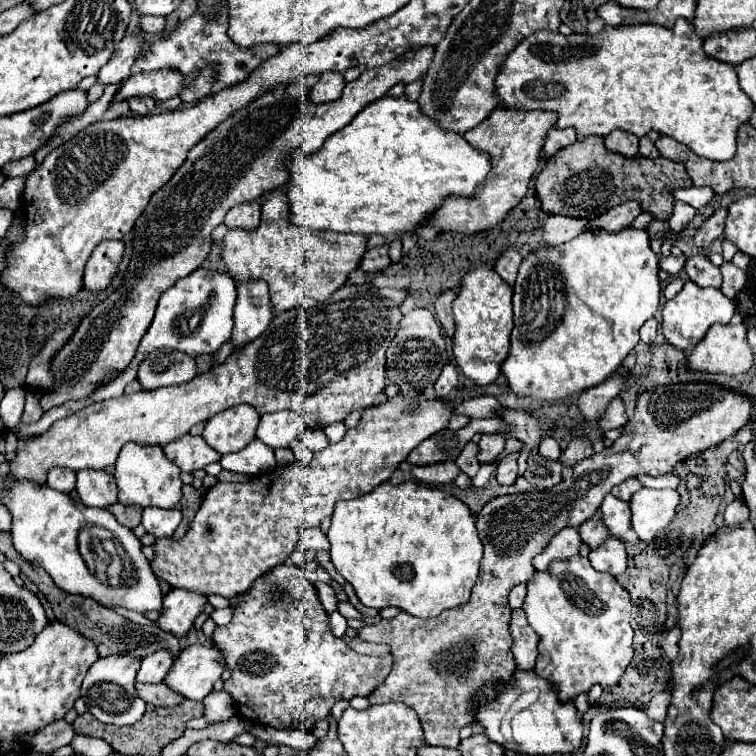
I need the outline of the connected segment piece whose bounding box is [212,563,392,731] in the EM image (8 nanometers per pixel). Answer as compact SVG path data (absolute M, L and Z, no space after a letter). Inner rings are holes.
M278 565L270 573L260 575L252 587L238 595L240 601L230 605L234 609L232 621L224 627L216 625L212 643L226 657L232 677L224 683L224 691L232 695L238 713L246 719L268 725L274 729L302 729L310 731L312 725L330 715L338 699L352 699L356 695L368 697L392 669L392 655L368 657L354 653L342 639L330 631L328 613L324 611L316 587L306 579L304 571L296 565Z

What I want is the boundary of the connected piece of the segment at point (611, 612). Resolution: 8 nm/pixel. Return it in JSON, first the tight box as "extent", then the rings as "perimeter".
{"extent":[524,555,632,701],"perimeter":[[[574,555],[566,561],[550,563],[546,571],[536,571],[534,577],[528,581],[528,595],[524,601],[524,611],[528,623],[538,633],[538,661],[536,673],[548,681],[552,681],[558,691],[560,699],[568,701],[574,699],[578,693],[588,691],[592,685],[600,683],[602,687],[616,685],[626,671],[628,663],[632,661],[632,627],[630,627],[630,593],[616,581],[616,577],[606,575],[602,571],[594,571],[590,567],[588,557]]]}

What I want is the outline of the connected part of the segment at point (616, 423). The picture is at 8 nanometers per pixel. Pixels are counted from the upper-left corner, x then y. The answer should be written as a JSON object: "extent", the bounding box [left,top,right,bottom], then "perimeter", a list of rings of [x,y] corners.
{"extent":[598,397,628,431],"perimeter":[[[620,397],[620,399],[610,401],[606,413],[602,415],[602,419],[600,419],[598,423],[600,423],[600,427],[606,431],[606,429],[618,429],[618,427],[622,427],[626,421],[628,421],[628,415],[626,415],[626,407],[624,407],[622,397]]]}

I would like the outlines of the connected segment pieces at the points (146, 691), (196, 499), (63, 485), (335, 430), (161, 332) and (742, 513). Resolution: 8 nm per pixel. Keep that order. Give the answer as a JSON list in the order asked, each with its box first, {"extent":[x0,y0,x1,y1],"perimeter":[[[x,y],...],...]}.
[{"extent":[136,683,182,707],"perimeter":[[[136,683],[136,691],[140,699],[144,699],[146,703],[152,703],[154,707],[174,707],[182,703],[182,697],[176,691],[170,691],[170,687],[166,687],[164,683],[158,683],[156,687]]]},{"extent":[174,485,204,539],"perimeter":[[[186,485],[182,489],[182,501],[180,501],[180,511],[182,511],[182,523],[178,525],[178,529],[174,531],[174,539],[182,539],[202,503],[202,497],[204,497],[204,491],[202,489],[194,489],[192,485]]]},{"extent":[46,467,76,493],"perimeter":[[[52,467],[50,473],[46,473],[46,483],[62,493],[70,493],[76,485],[76,473],[70,469],[62,469],[62,467]]]},{"extent":[324,423,346,443],"perimeter":[[[334,423],[334,425],[328,425],[328,427],[324,429],[324,433],[326,433],[326,437],[330,439],[330,443],[336,443],[338,439],[344,437],[346,427],[344,427],[344,423]]]},{"extent":[18,267,236,435],"perimeter":[[[198,267],[190,275],[178,279],[178,283],[174,283],[174,287],[170,287],[170,289],[166,289],[162,293],[162,299],[158,301],[158,307],[156,307],[154,321],[152,321],[150,329],[146,331],[146,335],[142,337],[138,353],[132,359],[126,373],[123,373],[106,386],[98,388],[87,399],[70,401],[70,403],[58,405],[54,409],[48,409],[40,417],[40,421],[36,421],[32,425],[20,423],[18,425],[20,433],[22,435],[24,433],[28,433],[28,435],[32,435],[32,433],[34,435],[42,435],[42,433],[46,433],[50,429],[52,423],[56,423],[60,419],[66,419],[72,413],[76,413],[76,411],[80,411],[80,409],[84,409],[88,405],[123,395],[126,385],[137,378],[138,367],[142,359],[154,349],[170,347],[170,349],[184,351],[184,353],[188,353],[192,357],[196,357],[200,353],[216,353],[222,347],[222,343],[226,343],[230,339],[230,335],[232,335],[232,329],[234,329],[234,315],[232,315],[234,303],[236,303],[236,285],[234,285],[234,279],[230,279],[230,275],[226,275],[224,271],[220,273],[220,271],[214,271],[214,269]]]},{"extent":[724,499,748,525],"perimeter":[[[734,499],[724,511],[724,521],[726,521],[726,525],[740,525],[740,523],[748,521],[746,503],[742,499]]]}]

